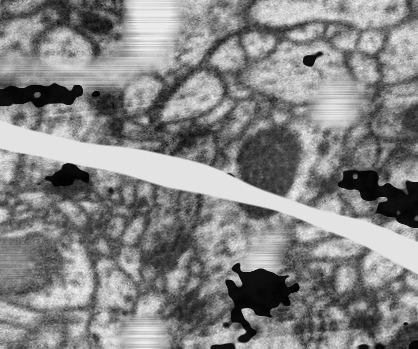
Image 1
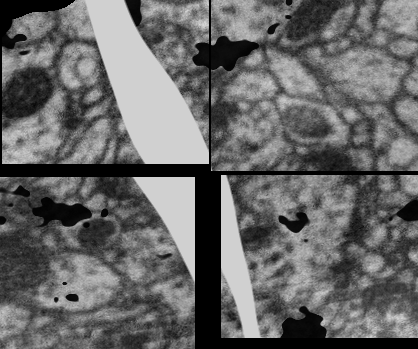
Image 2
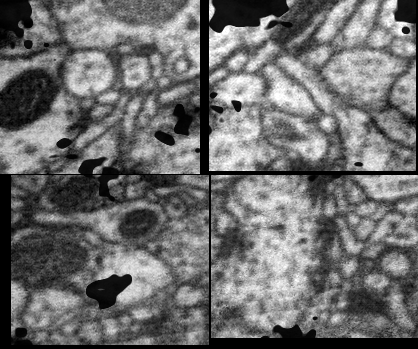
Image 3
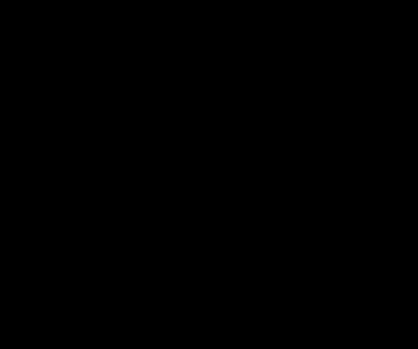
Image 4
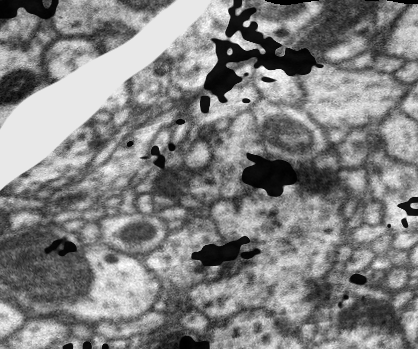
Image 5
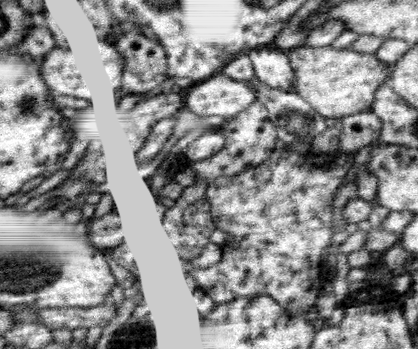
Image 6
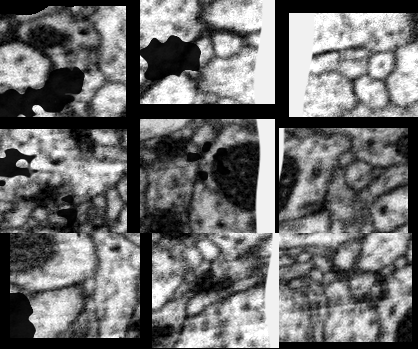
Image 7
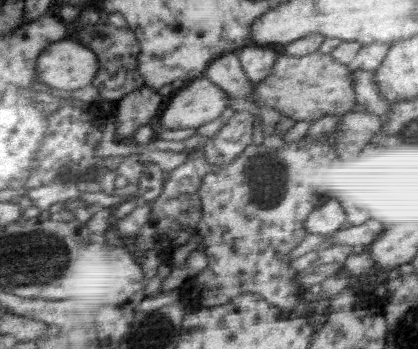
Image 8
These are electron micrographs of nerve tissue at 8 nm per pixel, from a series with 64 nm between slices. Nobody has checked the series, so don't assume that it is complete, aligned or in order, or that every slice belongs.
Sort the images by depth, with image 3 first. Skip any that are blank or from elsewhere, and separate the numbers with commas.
3, 2, 5, 6, 8, 1, 7

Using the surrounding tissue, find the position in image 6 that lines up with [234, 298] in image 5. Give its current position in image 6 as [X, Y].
[236, 284]

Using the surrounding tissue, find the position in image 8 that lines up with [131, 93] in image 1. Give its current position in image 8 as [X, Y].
[128, 102]

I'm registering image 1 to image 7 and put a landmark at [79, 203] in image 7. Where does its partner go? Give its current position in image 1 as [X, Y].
[97, 200]

